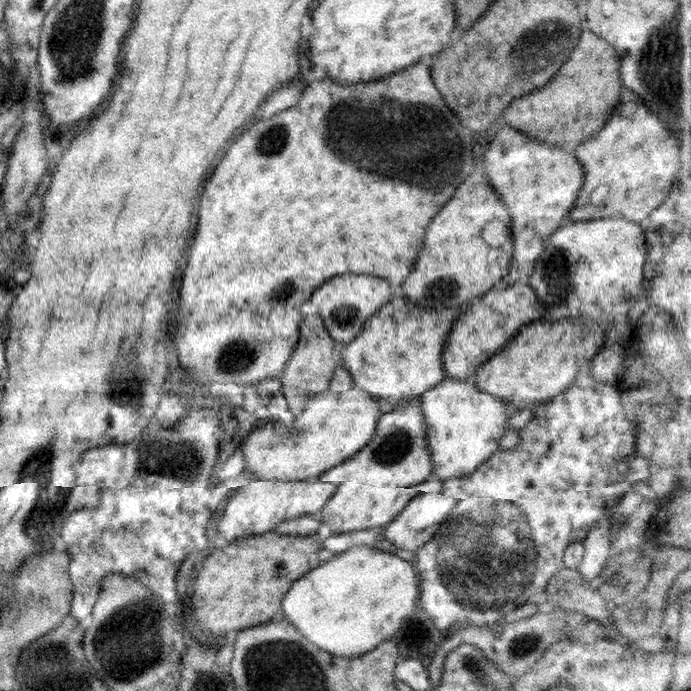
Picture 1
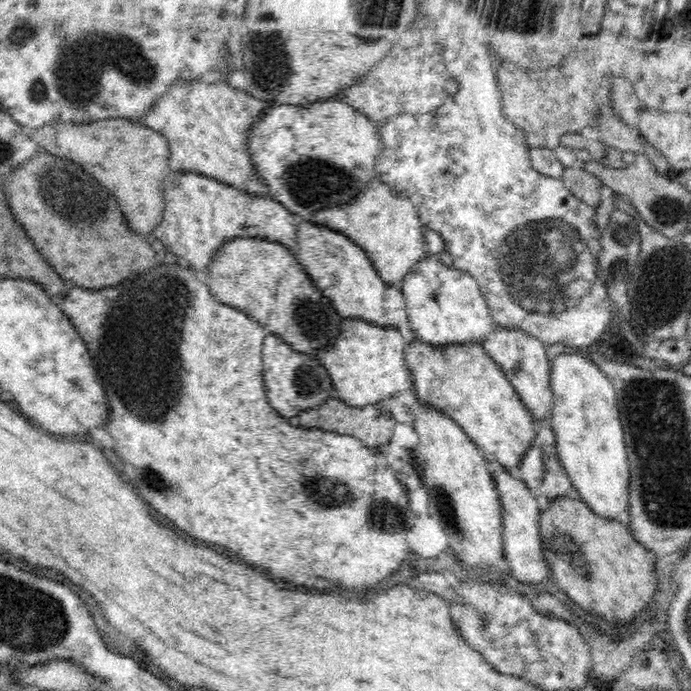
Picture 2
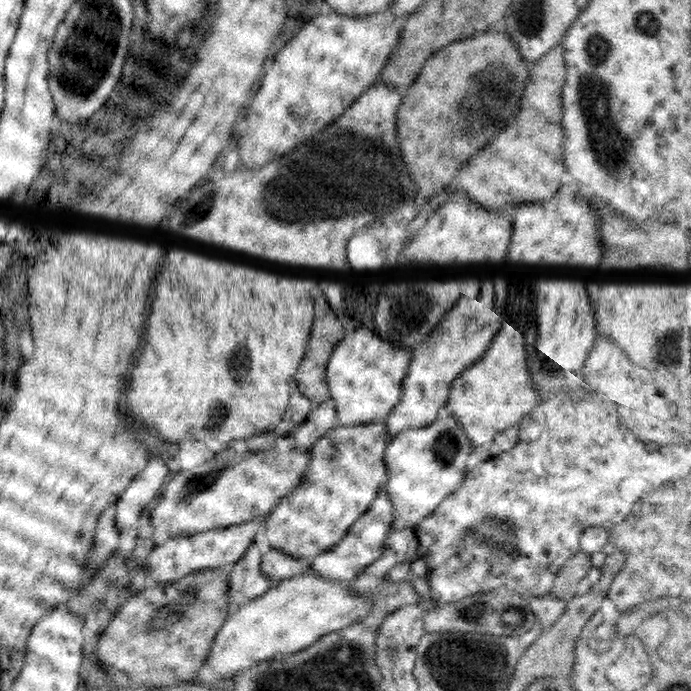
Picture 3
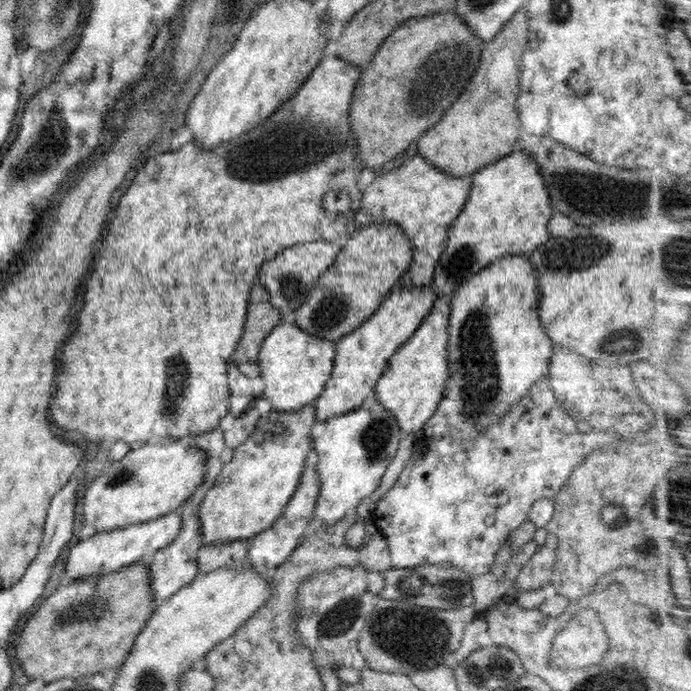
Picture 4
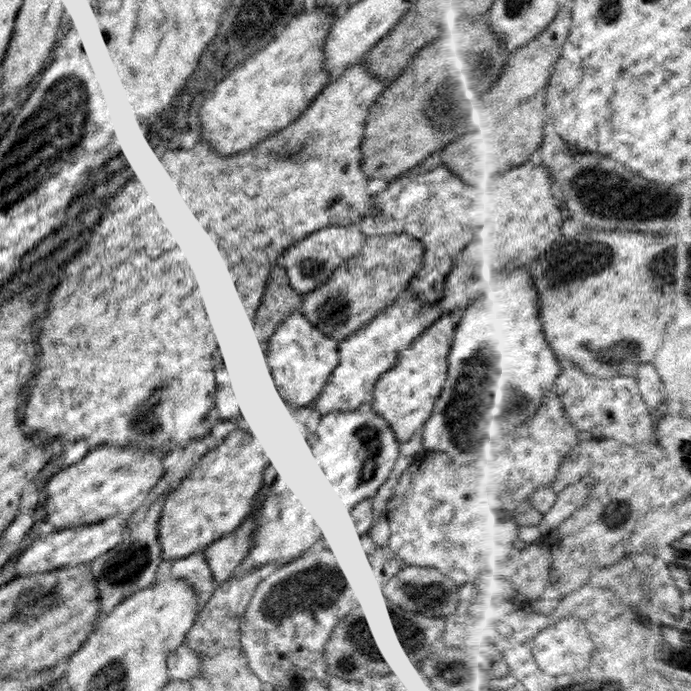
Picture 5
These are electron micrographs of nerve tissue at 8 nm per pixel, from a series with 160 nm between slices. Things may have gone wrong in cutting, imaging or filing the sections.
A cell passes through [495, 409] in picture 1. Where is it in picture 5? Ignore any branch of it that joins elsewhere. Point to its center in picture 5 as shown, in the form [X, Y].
[353, 453]

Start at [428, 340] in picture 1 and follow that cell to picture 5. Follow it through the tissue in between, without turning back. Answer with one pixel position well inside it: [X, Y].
[301, 358]

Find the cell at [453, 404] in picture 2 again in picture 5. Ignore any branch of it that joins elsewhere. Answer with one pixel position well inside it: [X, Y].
[218, 496]

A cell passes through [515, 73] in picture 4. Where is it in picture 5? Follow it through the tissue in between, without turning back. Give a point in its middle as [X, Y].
[506, 132]

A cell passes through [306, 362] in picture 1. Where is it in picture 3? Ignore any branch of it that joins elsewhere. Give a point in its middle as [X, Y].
[327, 332]

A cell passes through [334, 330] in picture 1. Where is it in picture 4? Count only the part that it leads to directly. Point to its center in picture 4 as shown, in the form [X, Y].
[289, 278]

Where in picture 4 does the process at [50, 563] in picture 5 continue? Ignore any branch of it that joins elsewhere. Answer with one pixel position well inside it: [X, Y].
[104, 554]

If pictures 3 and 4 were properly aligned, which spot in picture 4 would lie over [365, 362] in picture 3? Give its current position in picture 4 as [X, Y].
[308, 344]

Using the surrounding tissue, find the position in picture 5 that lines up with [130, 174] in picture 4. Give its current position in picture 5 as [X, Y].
[164, 150]

